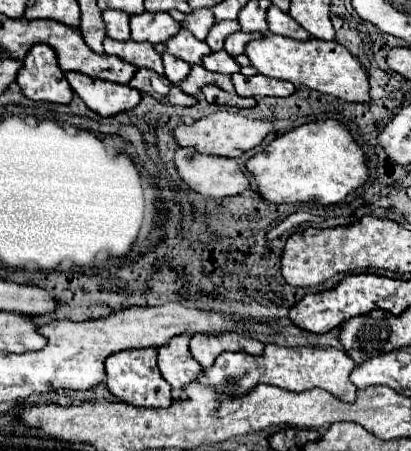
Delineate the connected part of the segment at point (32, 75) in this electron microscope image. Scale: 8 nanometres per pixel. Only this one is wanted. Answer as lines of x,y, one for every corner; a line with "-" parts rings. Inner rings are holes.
36,44
26,54
16,82
30,100
70,104
74,96
64,72
58,68
54,50
46,44

